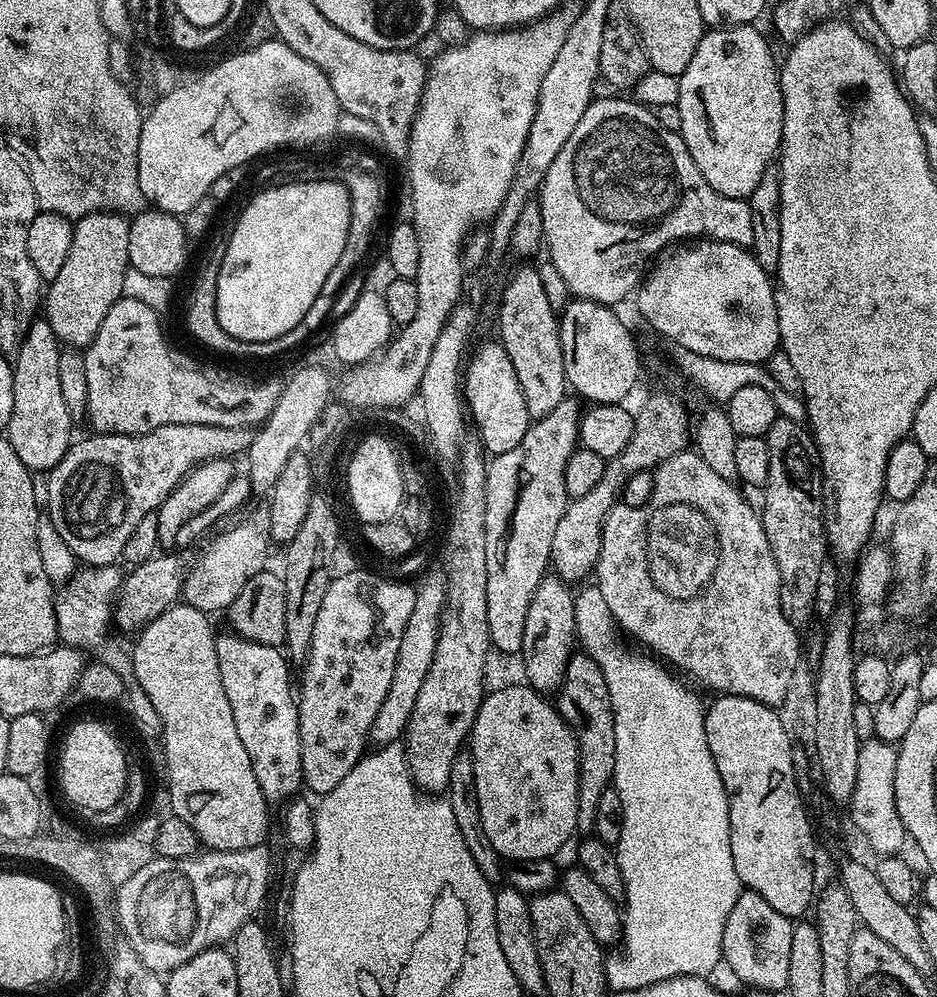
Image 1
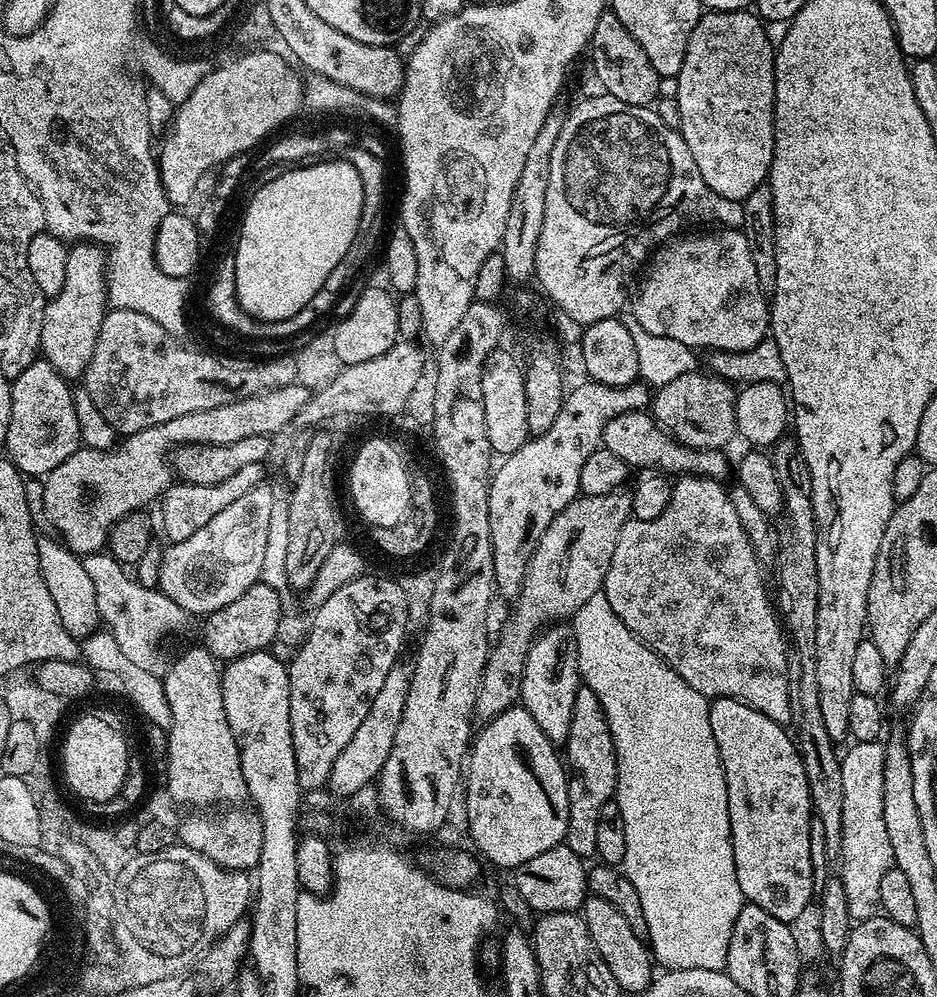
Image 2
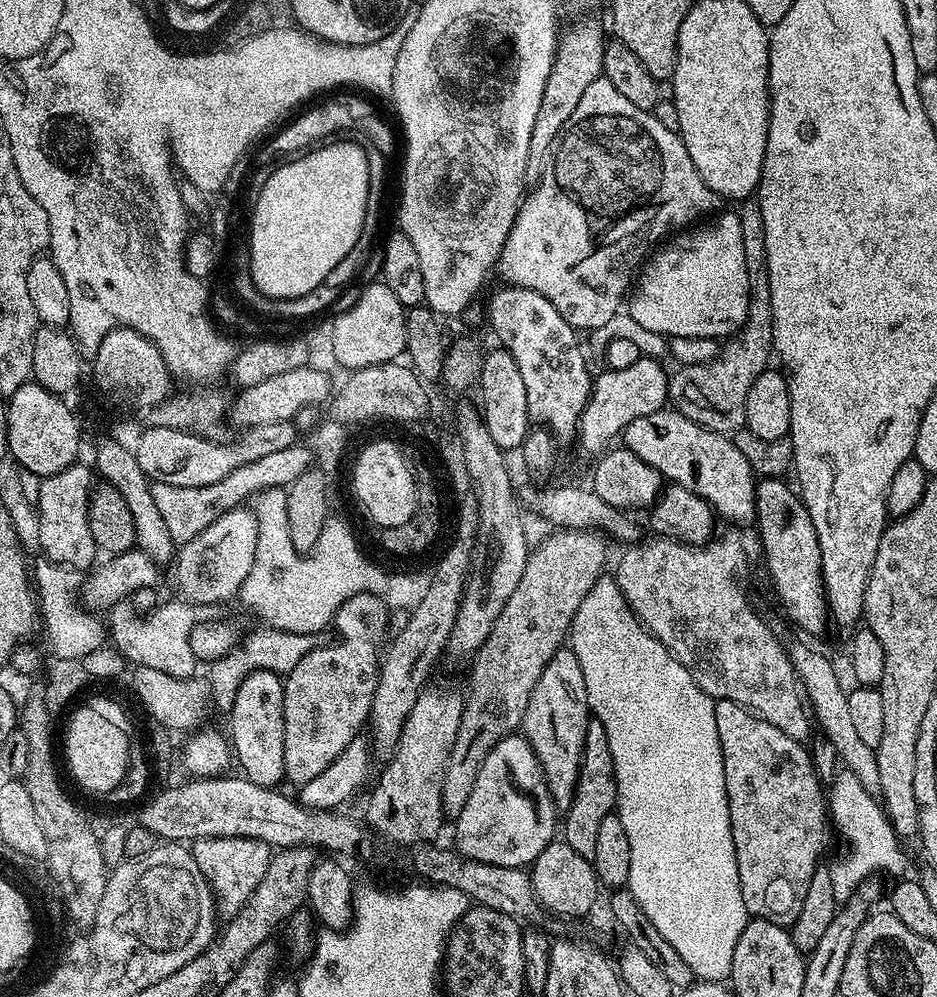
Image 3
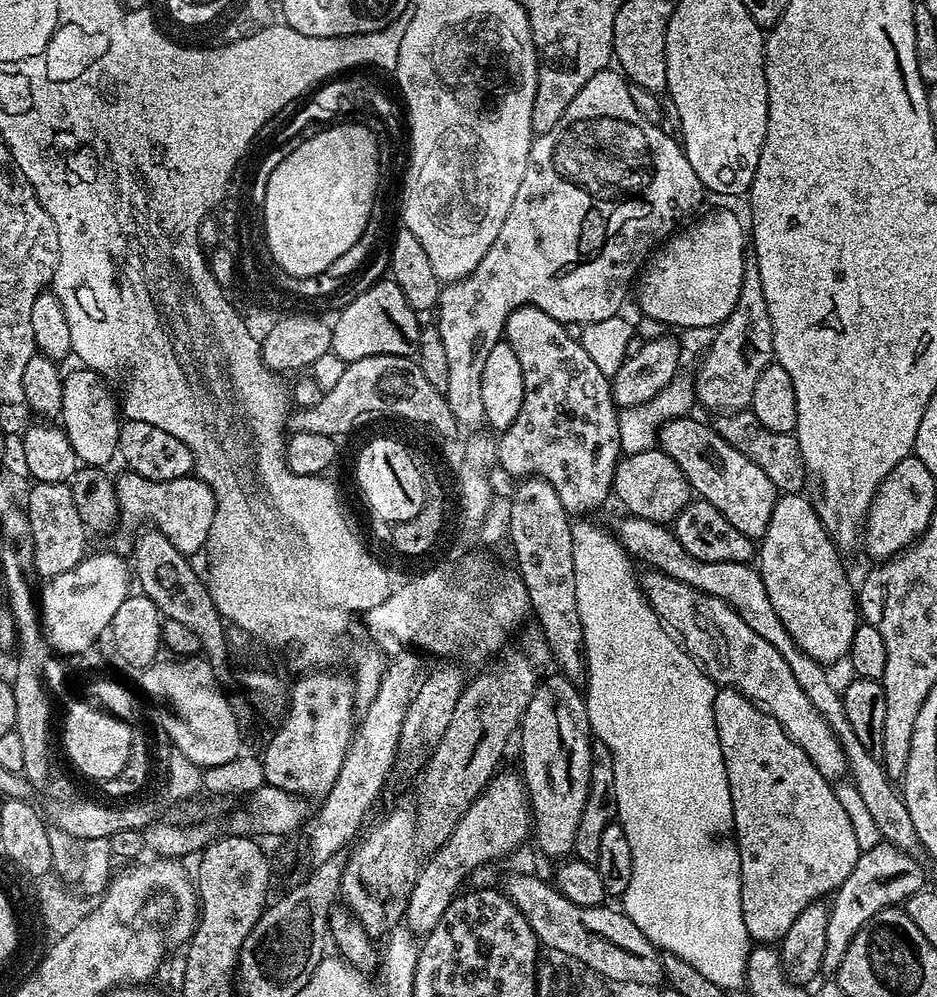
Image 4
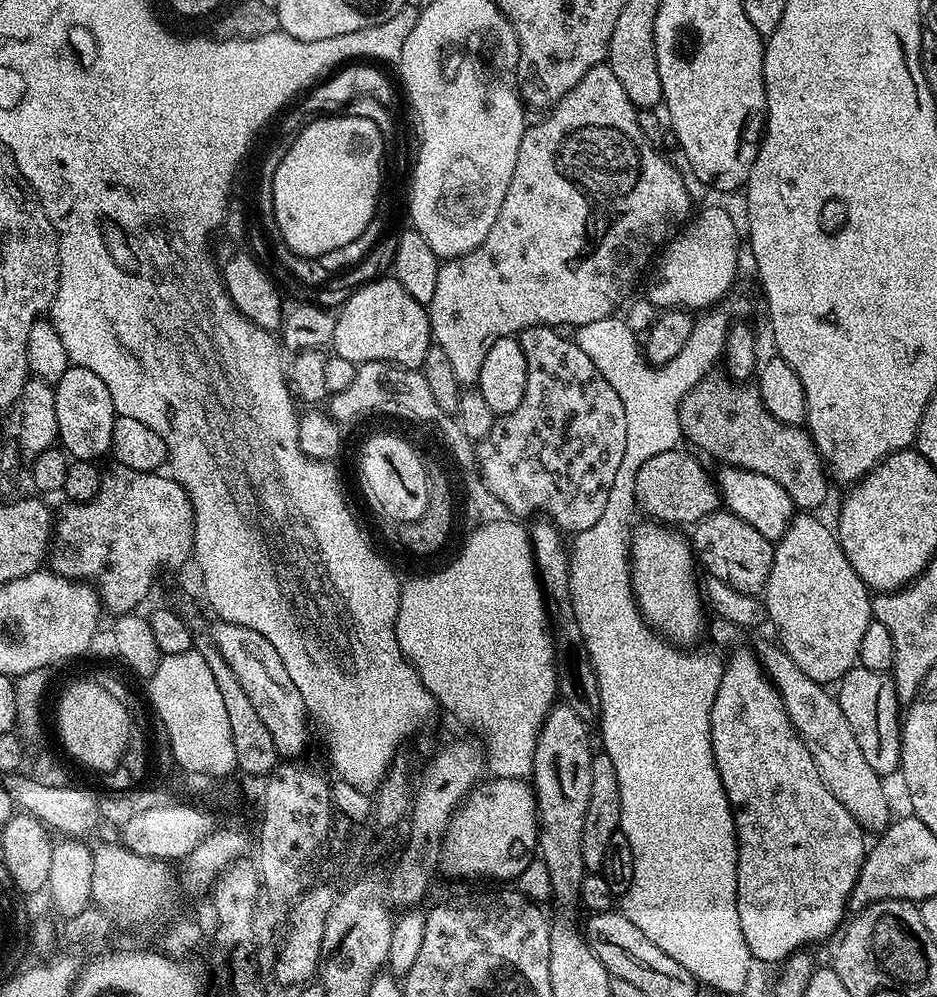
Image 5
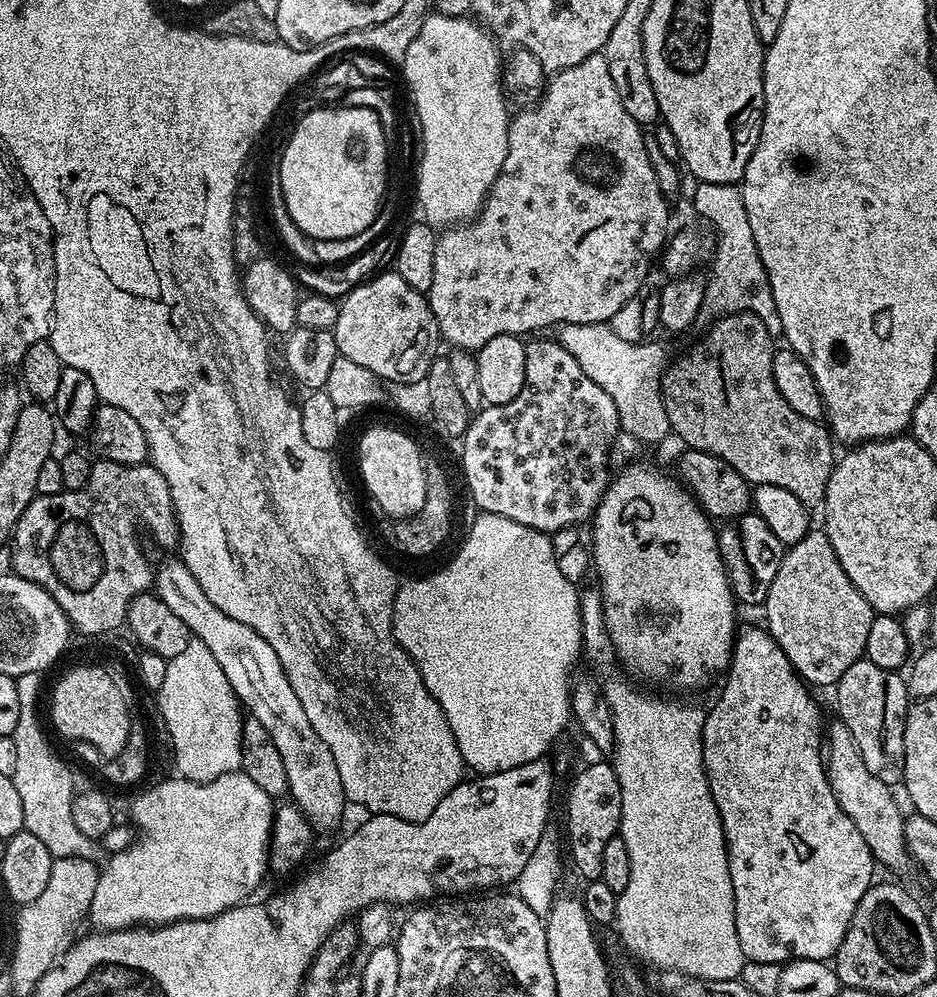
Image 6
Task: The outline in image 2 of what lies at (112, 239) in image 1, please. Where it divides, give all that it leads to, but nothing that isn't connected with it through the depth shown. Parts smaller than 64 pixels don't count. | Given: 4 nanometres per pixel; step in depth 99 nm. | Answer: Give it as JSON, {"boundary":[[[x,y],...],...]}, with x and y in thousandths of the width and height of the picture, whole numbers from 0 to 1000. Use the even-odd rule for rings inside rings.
{"boundary":[[[97,243],[78,244],[70,259],[70,283],[66,283],[66,291],[62,291],[62,295],[48,304],[41,353],[46,361],[58,367],[63,377],[67,377],[74,383],[84,382],[94,370],[96,359],[100,359],[100,347],[105,343],[105,331],[109,327],[115,299],[114,271],[113,253],[107,246]]]}

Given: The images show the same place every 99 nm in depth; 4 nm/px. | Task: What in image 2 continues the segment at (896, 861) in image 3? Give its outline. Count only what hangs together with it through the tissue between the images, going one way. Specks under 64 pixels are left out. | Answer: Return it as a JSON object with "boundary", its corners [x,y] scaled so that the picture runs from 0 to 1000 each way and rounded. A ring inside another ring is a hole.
{"boundary":[[[940,743],[910,745],[896,763],[899,772],[899,849],[894,864],[894,881],[903,894],[904,912],[911,925],[936,918],[939,908],[937,892],[941,881],[955,867],[950,841],[942,821],[945,752]]]}

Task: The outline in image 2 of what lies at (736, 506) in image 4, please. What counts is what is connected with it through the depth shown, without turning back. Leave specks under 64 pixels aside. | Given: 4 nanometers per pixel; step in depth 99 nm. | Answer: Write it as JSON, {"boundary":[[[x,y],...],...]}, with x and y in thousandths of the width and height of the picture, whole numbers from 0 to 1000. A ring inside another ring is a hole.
{"boundary":[[[691,412],[669,413],[660,415],[660,419],[651,419],[651,423],[647,423],[642,448],[651,451],[651,455],[660,455],[660,459],[664,459],[664,463],[674,471],[703,471],[709,475],[721,473],[766,482],[772,482],[773,476],[779,473],[779,465],[777,469],[777,461],[769,450],[732,448],[723,443],[716,433],[701,425],[699,417]]]}

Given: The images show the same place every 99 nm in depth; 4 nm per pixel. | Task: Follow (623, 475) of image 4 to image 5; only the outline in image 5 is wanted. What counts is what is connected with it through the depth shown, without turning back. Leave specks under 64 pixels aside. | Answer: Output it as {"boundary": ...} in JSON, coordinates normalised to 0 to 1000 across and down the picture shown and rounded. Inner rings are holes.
{"boundary":[[[725,448],[711,451],[707,455],[698,455],[685,467],[679,476],[679,504],[684,515],[692,517],[697,523],[703,524],[709,528],[726,528],[721,526],[734,526],[733,528],[743,527],[746,522],[753,520],[758,516],[769,513],[771,498],[765,482],[737,457],[740,454],[726,453]]]}

